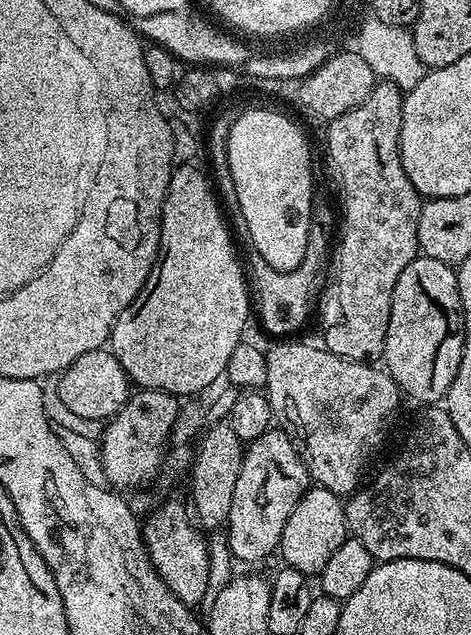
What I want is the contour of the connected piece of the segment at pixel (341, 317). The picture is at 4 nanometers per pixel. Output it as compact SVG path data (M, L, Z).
M377 81L376 87L350 112L327 123L328 154L340 173L340 186L344 189L344 223L340 226L340 243L334 246L330 258L330 273L318 303L318 318L324 329L322 345L351 362L375 363L384 357L386 328L390 324L390 304L394 284L402 276L402 268L418 257L418 216L422 196L410 184L406 168L400 159L400 133L404 94L392 82Z

